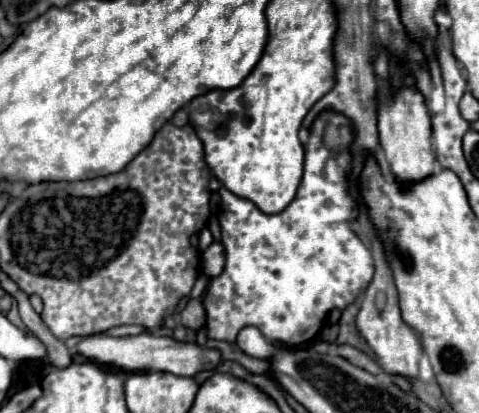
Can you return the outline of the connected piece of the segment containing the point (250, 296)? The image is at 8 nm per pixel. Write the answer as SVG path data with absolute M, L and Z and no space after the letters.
M323 111L309 131L305 145L305 171L295 199L281 213L267 215L253 201L237 197L221 187L221 243L225 247L225 267L221 275L211 277L203 297L207 311L207 329L211 339L235 341L239 329L253 325L267 341L295 347L312 341L321 331L321 323L331 309L345 309L353 303L361 289L373 277L373 257L363 241L353 233L351 223L357 219L357 207L347 189L347 173L351 169L351 143L355 139L353 121L343 113Z

